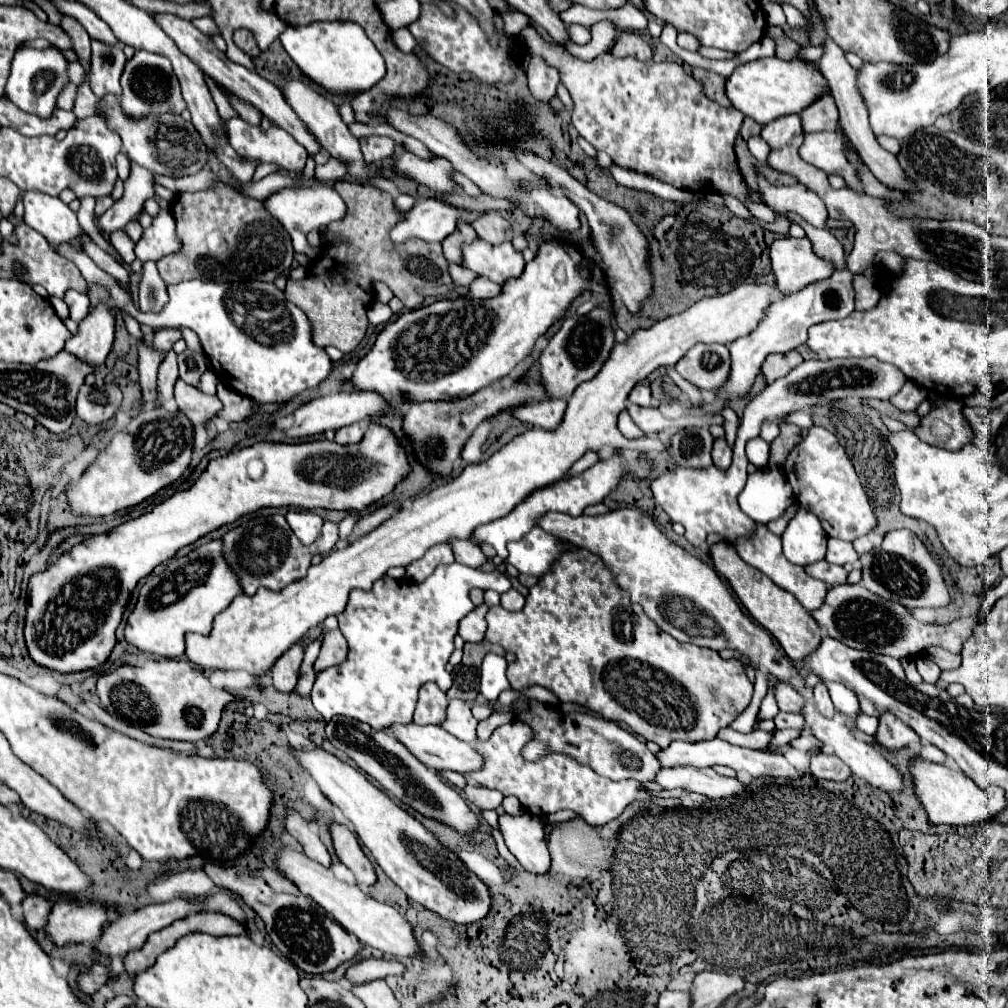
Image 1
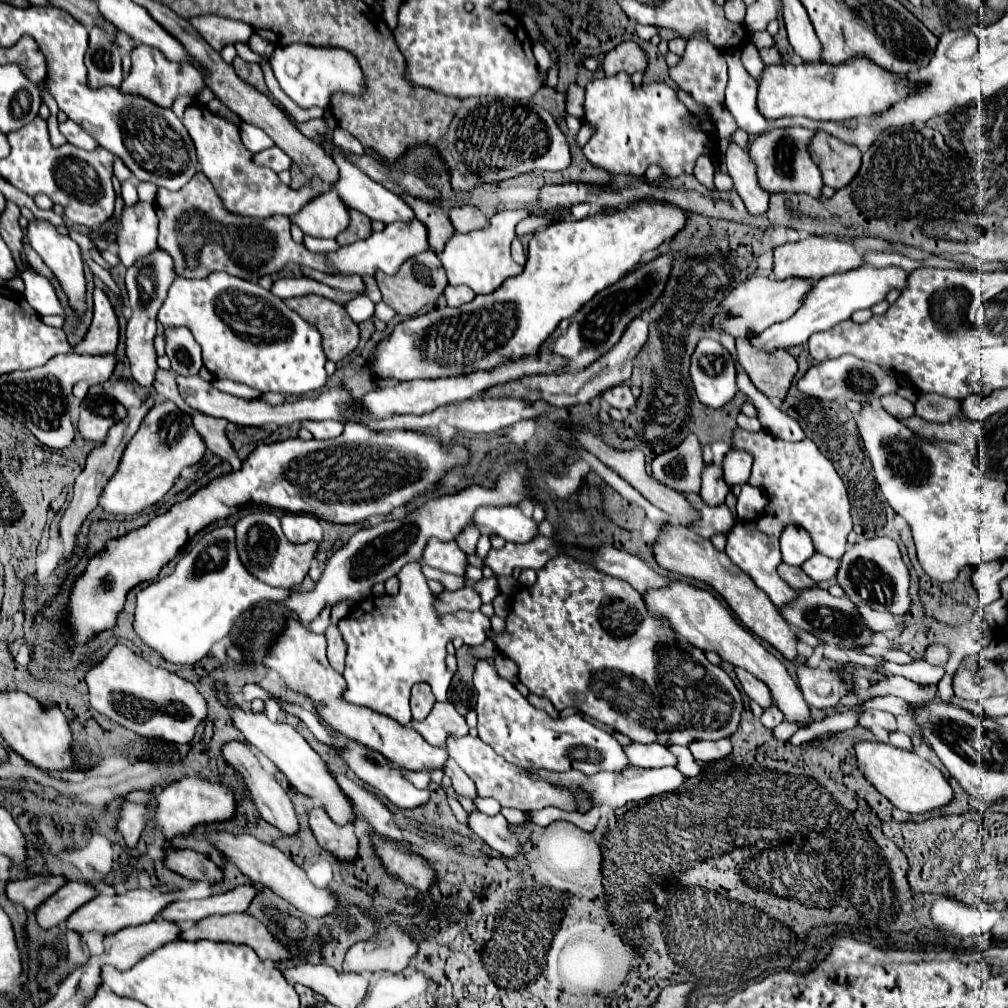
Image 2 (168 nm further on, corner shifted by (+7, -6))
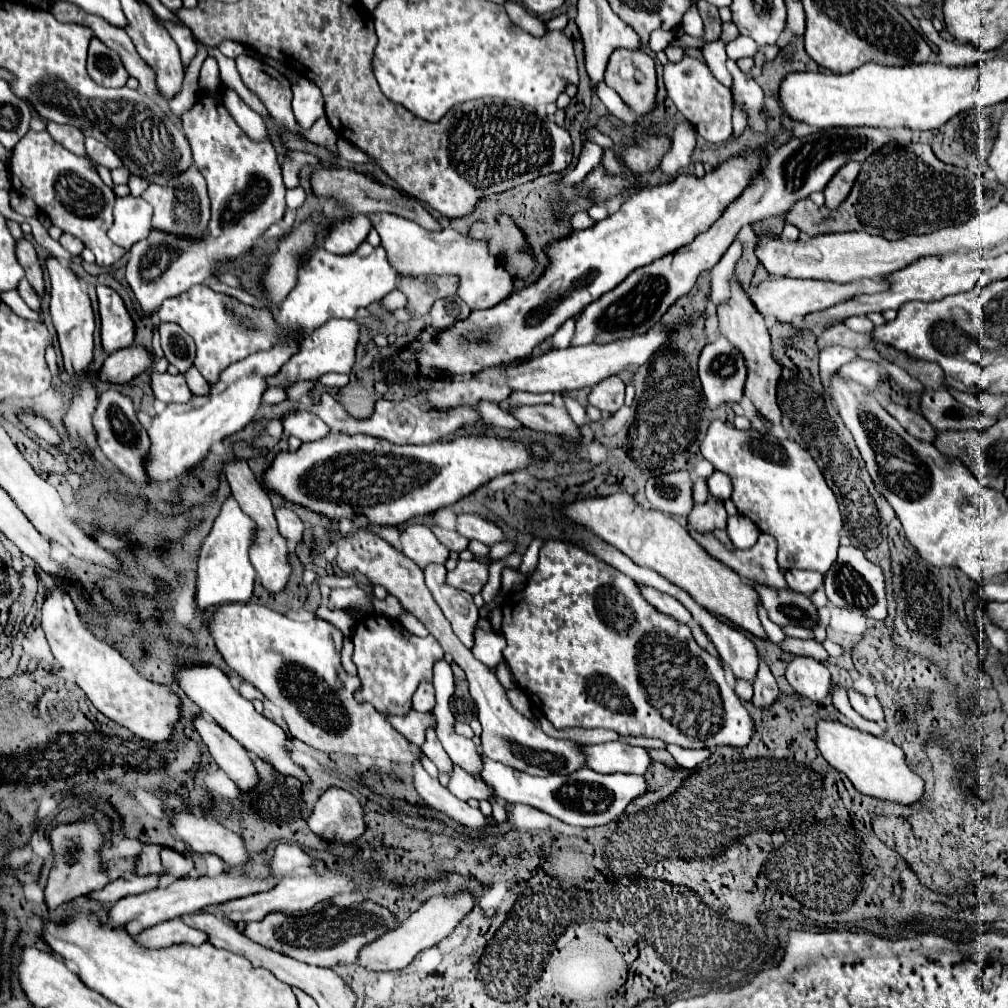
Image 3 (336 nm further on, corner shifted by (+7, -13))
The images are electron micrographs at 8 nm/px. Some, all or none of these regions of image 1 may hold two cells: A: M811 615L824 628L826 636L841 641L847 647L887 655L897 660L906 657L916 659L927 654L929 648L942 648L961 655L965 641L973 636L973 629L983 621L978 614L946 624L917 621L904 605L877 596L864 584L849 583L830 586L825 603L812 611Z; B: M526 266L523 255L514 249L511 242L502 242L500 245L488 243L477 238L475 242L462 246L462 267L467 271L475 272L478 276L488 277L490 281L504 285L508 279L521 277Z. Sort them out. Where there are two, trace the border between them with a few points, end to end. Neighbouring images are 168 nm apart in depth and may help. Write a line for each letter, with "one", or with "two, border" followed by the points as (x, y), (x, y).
A: one
B: one

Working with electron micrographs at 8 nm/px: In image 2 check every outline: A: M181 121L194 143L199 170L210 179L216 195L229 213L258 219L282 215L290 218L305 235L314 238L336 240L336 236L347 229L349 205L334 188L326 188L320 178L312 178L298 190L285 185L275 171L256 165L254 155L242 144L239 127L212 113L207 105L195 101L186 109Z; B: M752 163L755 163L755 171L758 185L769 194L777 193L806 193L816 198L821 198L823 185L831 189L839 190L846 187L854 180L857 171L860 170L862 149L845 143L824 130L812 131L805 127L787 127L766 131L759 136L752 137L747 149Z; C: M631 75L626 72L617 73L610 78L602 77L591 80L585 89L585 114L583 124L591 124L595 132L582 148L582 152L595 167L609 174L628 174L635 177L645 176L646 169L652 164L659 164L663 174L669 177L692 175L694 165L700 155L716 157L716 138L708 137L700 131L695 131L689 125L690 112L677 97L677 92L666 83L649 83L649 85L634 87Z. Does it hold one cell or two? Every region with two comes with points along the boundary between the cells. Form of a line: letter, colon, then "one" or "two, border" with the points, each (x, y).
A: two, border (327, 190), (317, 194), (290, 217)
B: two, border (815, 132), (810, 139), (808, 150), (818, 165), (823, 184)
C: one

